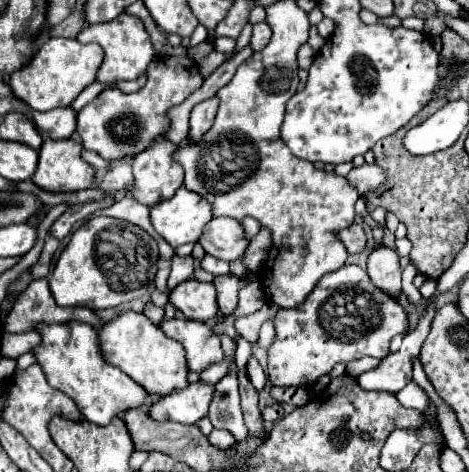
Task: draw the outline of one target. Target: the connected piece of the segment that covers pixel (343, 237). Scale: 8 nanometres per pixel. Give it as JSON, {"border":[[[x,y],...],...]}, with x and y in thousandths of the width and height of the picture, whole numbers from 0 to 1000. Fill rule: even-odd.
{"border":[[[748,475],[731,487],[719,492],[719,504],[736,517],[740,534],[744,538],[765,538],[778,530],[778,517],[783,517],[783,504],[778,504],[778,492],[765,475]]]}

